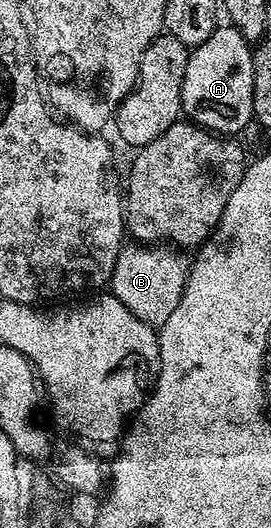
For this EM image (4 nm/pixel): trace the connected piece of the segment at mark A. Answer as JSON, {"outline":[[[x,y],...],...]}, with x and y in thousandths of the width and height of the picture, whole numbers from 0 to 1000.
{"outline":[[[808,47],[779,63],[779,70],[764,70],[764,78],[749,78],[749,85],[708,91],[697,98],[697,114],[690,116],[690,131],[675,138],[675,176],[668,178],[668,216],[701,233],[731,233],[738,241],[760,241],[771,248],[793,248],[804,256],[834,259],[886,258],[886,248],[900,244],[915,233],[937,231],[934,223],[934,163],[941,161],[941,131],[934,129],[934,89],[904,76],[897,63],[882,63],[852,47]]]}

